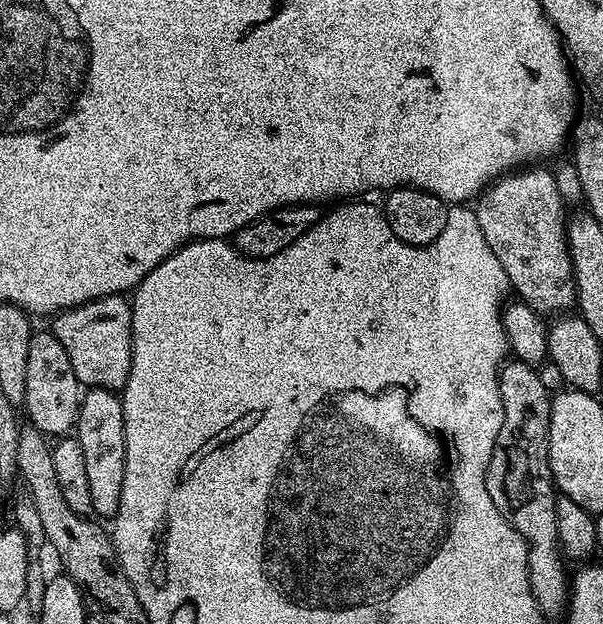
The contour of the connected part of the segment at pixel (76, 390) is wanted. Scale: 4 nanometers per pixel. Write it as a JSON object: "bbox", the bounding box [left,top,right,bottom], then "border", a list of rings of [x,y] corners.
{"bbox":[24,331,83,438],"border":[[[34,331],[31,346],[27,346],[27,390],[25,391],[24,411],[29,411],[32,427],[44,432],[46,437],[61,438],[72,433],[77,427],[77,415],[81,409],[83,386],[75,378],[75,370],[71,370],[71,358],[67,358],[67,350],[63,350],[63,342],[53,336],[52,331]]]}

